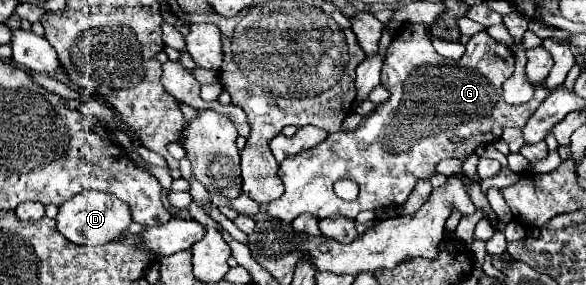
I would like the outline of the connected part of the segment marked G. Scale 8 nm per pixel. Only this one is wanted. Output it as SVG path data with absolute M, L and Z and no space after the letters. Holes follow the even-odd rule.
M421 24L401 26L387 48L381 68L381 84L391 96L377 104L357 130L329 134L319 146L287 156L279 164L285 192L279 200L267 204L267 214L283 222L293 222L299 214L313 214L317 218L343 214L353 220L363 210L405 204L417 180L435 176L441 160L457 158L463 162L477 146L499 140L503 128L523 128L537 106L551 94L541 84L541 92L535 92L525 106L509 106L503 100L503 82L513 74L513 66L515 56L511 48L487 32L471 36L469 52L461 60L449 60L435 52ZM455 136L463 142L451 142ZM343 178L359 186L359 196L353 202L341 200L333 192L333 184Z

